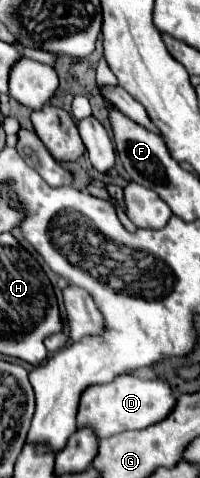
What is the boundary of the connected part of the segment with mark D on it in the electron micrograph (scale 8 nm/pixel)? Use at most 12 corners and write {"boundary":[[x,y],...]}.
{"boundary":[[122,374],[82,392],[76,424],[98,438],[164,420],[162,380]]}

